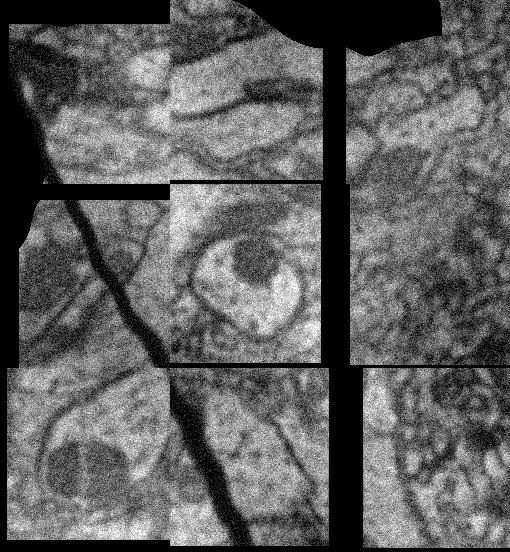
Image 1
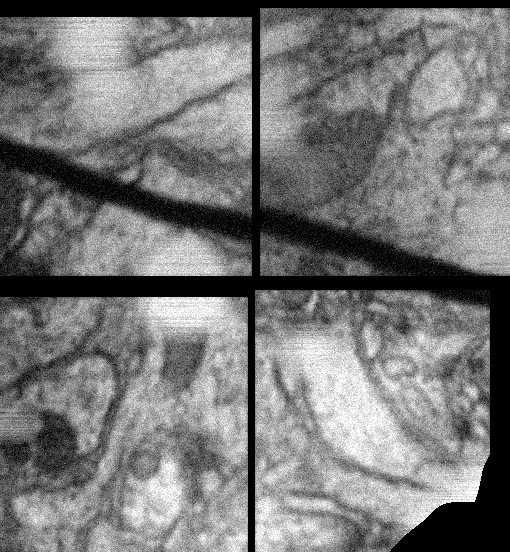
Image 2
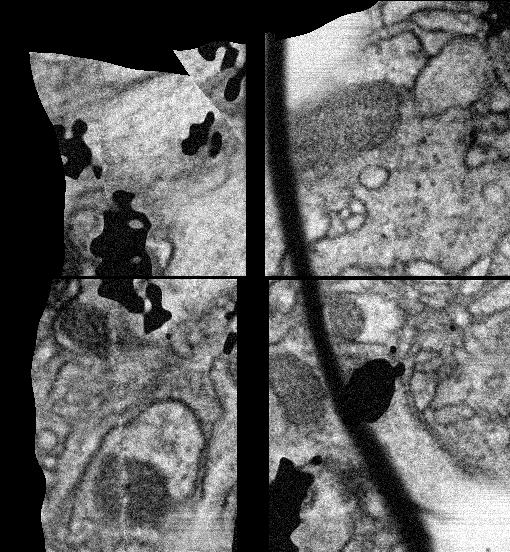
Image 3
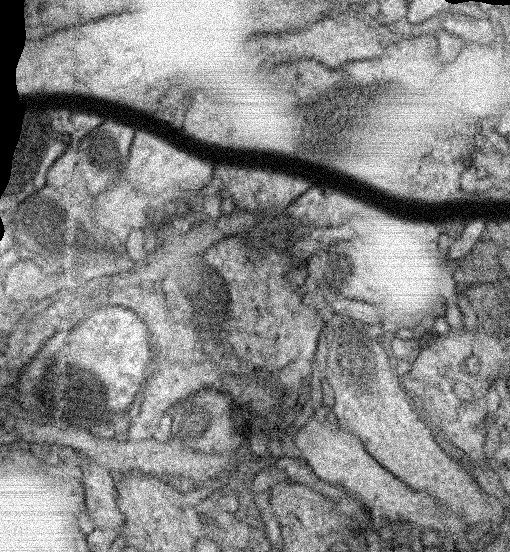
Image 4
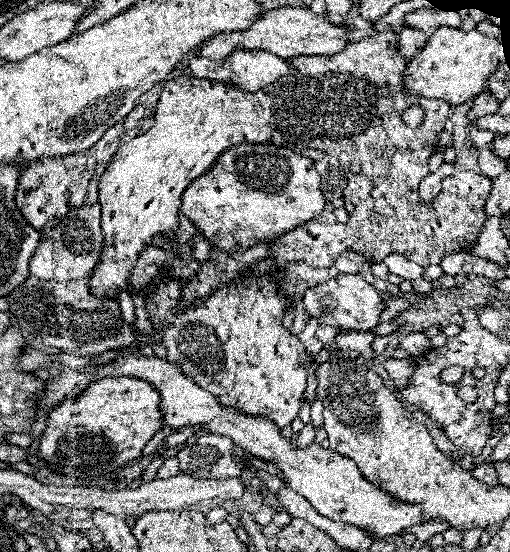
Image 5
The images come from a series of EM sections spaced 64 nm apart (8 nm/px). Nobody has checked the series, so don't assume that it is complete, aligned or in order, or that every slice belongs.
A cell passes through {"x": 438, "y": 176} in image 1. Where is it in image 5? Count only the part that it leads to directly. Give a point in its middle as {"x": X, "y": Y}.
{"x": 457, "y": 65}

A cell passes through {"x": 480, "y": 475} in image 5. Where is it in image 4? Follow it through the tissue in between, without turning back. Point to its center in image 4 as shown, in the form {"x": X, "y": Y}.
{"x": 490, "y": 483}

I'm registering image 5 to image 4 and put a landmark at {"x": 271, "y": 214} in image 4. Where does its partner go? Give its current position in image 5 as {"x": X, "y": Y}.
{"x": 254, "y": 256}

